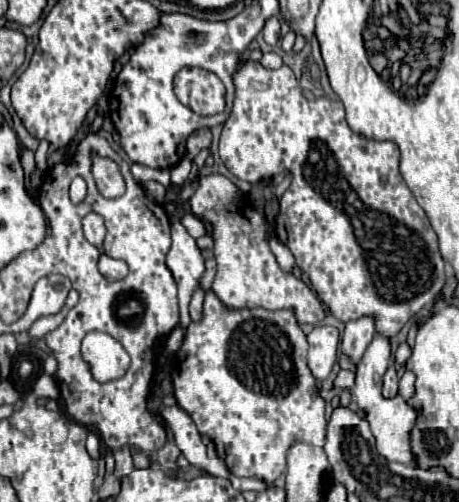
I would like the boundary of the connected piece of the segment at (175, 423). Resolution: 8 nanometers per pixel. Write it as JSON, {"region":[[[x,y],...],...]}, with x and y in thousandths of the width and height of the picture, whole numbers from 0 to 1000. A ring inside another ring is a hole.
{"region":[[[388,809],[353,813],[349,825],[362,837],[375,865],[383,869],[383,888],[392,892],[392,900],[405,908],[405,916],[418,928],[444,936],[458,948],[479,948],[479,952],[501,948],[501,940],[497,940],[492,924],[484,924],[484,916],[449,908],[449,888],[440,884],[423,841],[414,837],[414,829],[405,821],[397,821],[397,813],[388,813]]]}

